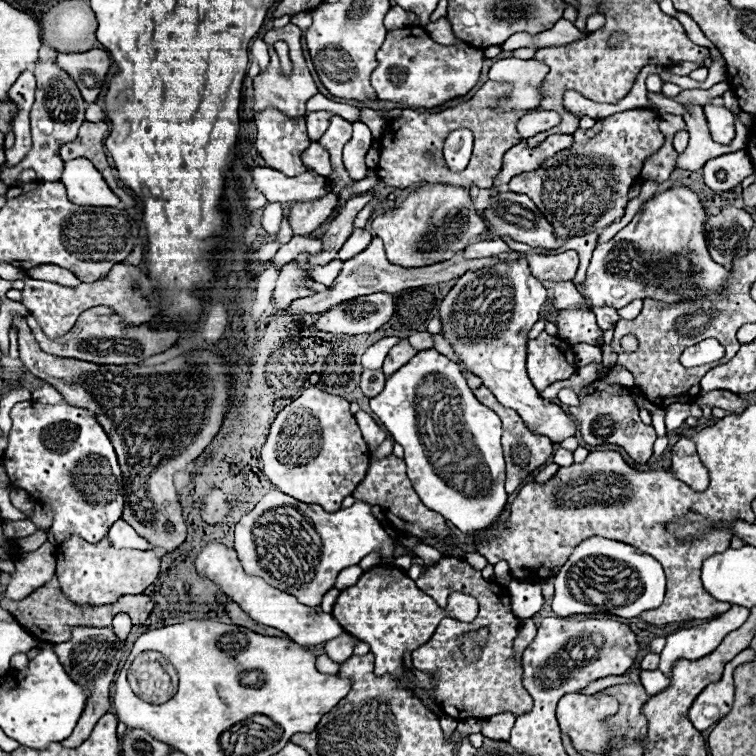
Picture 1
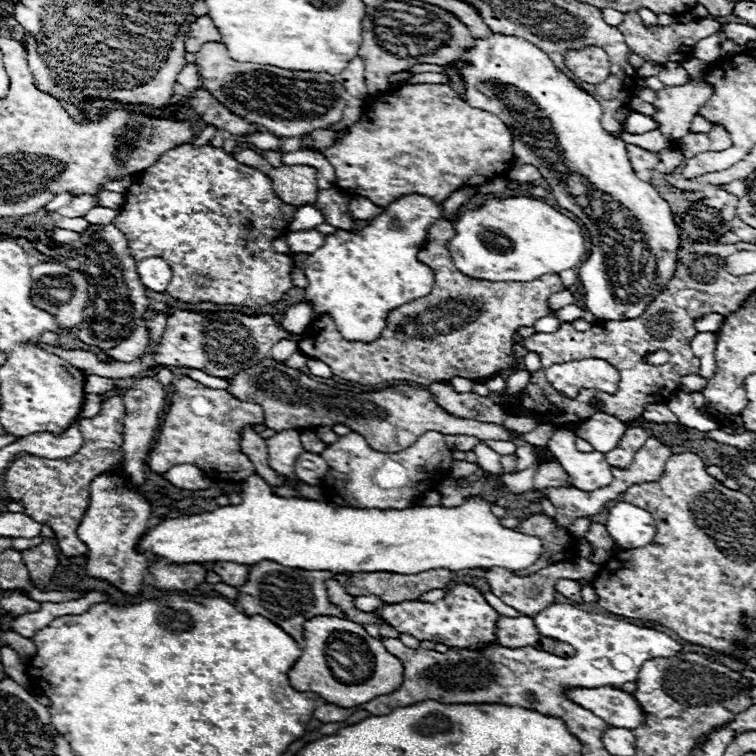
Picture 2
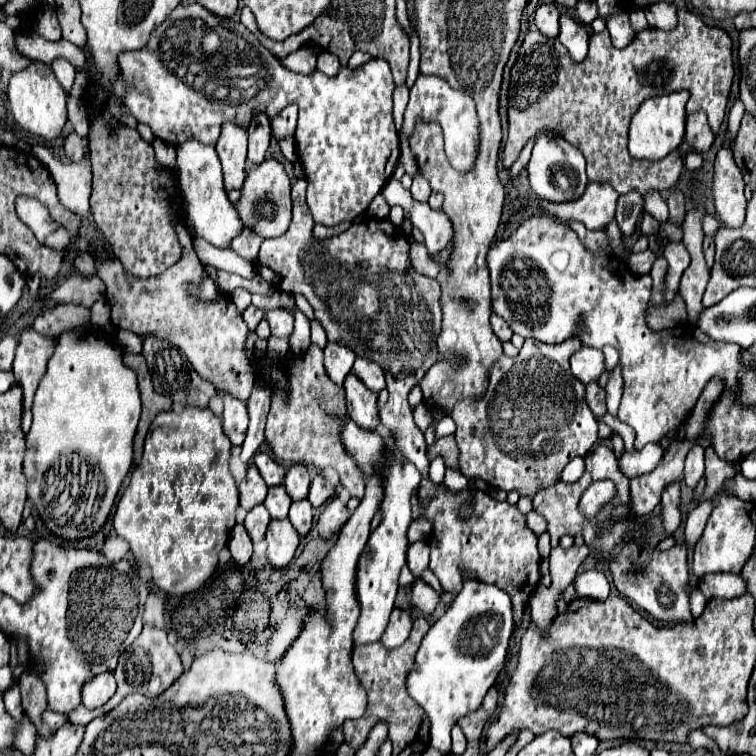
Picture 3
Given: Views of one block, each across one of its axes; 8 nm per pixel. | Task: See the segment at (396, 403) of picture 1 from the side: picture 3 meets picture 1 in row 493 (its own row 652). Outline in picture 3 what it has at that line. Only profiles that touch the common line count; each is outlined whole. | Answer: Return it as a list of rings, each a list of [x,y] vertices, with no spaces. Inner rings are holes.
[[[466,580],[460,594],[446,608],[446,612],[430,626],[422,644],[416,652],[414,666],[406,678],[408,694],[424,708],[430,718],[430,746],[448,754],[450,750],[450,730],[452,726],[472,710],[478,710],[488,688],[496,682],[506,659],[508,638],[512,634],[512,604],[510,596],[494,584],[486,584],[480,580]]]

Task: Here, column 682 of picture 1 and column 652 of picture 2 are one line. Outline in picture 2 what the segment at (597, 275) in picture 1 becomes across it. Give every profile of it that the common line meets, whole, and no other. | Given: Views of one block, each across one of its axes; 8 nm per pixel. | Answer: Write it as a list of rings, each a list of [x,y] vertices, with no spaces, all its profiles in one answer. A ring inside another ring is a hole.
[[[492,32],[488,38],[476,38],[476,46],[460,54],[456,60],[466,62],[456,68],[464,84],[464,100],[474,108],[492,112],[510,128],[514,138],[514,160],[536,166],[556,196],[556,202],[576,214],[588,228],[594,246],[588,260],[578,268],[584,286],[582,308],[598,320],[638,318],[646,306],[664,292],[672,278],[676,270],[676,252],[680,250],[680,236],[668,202],[660,198],[654,186],[636,178],[626,152],[626,142],[602,128],[598,100],[564,76],[546,52],[518,36]]]

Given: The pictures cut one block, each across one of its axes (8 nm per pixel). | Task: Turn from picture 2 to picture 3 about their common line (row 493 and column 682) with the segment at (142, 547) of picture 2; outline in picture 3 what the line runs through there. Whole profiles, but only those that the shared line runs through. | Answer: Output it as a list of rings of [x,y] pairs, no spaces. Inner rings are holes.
[[[666,244],[664,258],[668,260],[668,276],[666,276],[666,300],[672,300],[672,296],[678,290],[678,282],[682,272],[690,264],[690,256],[684,244]]]

